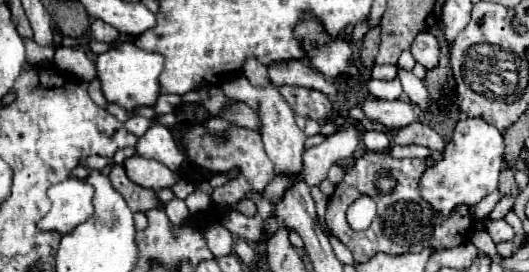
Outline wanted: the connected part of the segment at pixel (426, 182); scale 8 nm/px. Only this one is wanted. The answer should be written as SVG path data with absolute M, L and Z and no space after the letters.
M464 118L456 124L452 140L442 150L442 160L420 176L420 196L432 204L440 214L450 214L456 206L474 206L492 190L498 188L502 170L504 136L498 128L486 124L482 118Z

